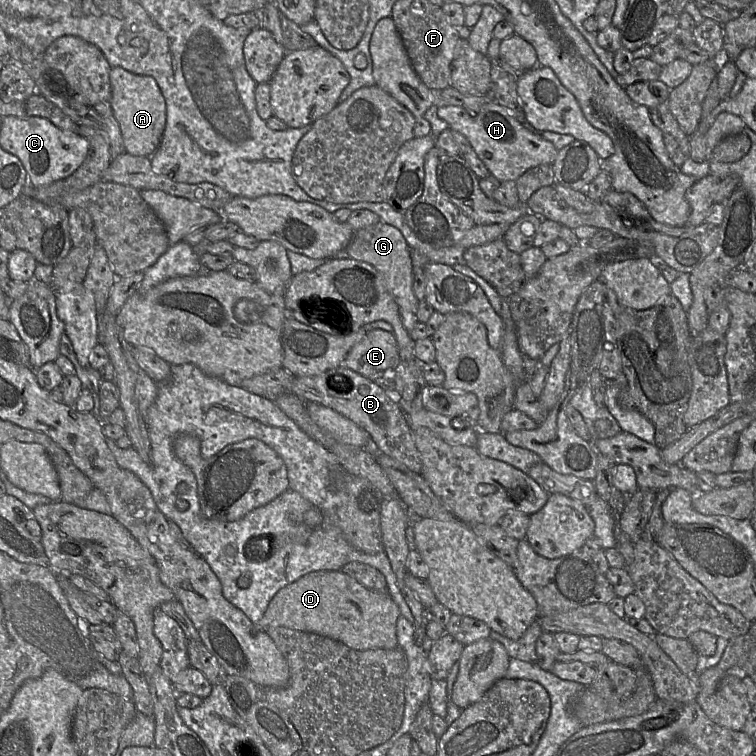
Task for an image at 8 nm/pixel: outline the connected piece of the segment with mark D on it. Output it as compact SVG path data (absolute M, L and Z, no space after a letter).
M315 571L280 589L269 602L258 628L266 632L268 627L283 626L310 632L354 650L395 649L400 615L388 592L368 589L342 571Z

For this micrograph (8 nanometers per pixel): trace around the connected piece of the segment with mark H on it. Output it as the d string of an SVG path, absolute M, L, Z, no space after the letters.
M494 100L484 104L479 112L467 111L459 106L443 106L437 108L437 114L449 124L451 129L460 132L467 138L478 157L500 182L516 181L525 171L541 164L552 165L557 156L558 150L550 141L527 129L511 115L508 108Z

